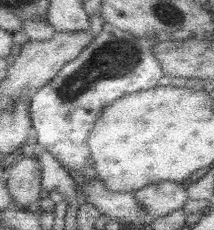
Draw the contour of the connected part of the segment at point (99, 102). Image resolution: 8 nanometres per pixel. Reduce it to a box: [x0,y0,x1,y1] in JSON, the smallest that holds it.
[28,24,163,174]

